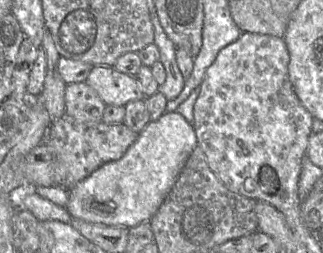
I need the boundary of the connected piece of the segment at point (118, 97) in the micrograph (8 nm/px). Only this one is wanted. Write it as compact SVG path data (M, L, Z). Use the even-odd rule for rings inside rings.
M94 66L85 83L109 106L125 106L130 101L146 98L134 76L110 66Z

